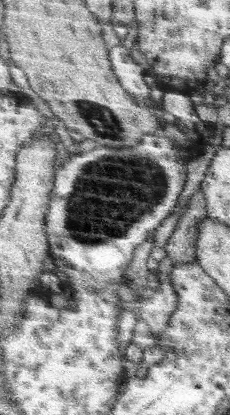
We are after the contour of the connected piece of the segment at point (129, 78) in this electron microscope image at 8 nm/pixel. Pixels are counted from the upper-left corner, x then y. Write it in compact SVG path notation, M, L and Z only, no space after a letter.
M122 43L112 49L113 66L122 85L144 103L152 103L151 88L146 83L148 74L146 67L142 67L134 57L132 50Z

